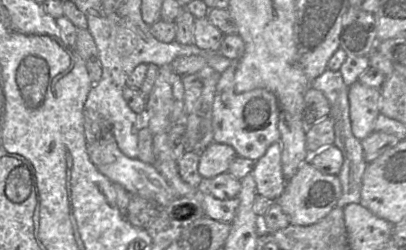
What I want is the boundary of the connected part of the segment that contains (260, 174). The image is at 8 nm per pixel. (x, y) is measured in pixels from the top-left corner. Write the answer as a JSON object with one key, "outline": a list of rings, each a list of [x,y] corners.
{"outline":[[[281,143],[269,146],[265,154],[258,159],[250,173],[255,180],[257,193],[275,202],[282,194],[286,181],[282,171]]]}

